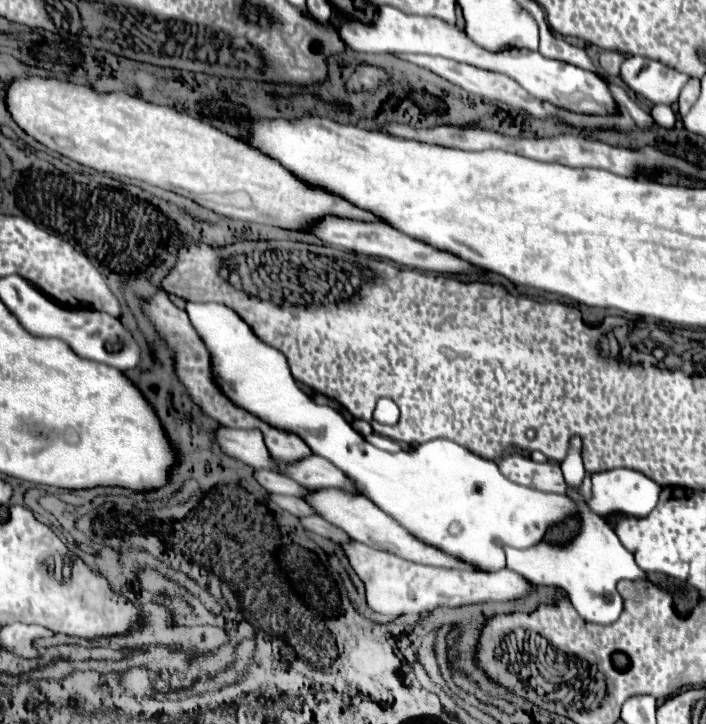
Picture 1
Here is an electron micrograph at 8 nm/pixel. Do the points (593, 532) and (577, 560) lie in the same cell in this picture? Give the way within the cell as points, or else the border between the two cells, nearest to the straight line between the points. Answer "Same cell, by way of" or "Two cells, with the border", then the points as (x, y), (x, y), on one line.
Same cell, by way of (590, 546)

